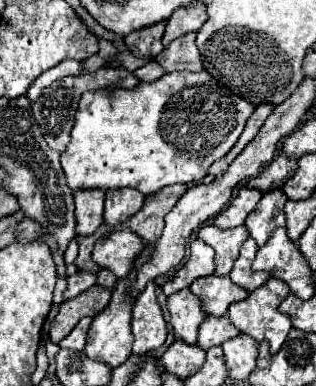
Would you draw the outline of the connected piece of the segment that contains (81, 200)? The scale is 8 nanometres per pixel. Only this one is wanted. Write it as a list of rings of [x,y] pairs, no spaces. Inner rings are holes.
[[[78,190],[74,194],[74,216],[76,216],[76,234],[92,236],[102,224],[104,214],[104,192],[102,190]]]

